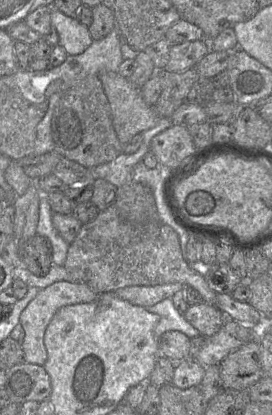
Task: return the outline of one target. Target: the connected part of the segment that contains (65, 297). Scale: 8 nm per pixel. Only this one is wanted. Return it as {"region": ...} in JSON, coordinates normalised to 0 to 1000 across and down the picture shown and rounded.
{"region":[[[213,677],[143,696],[132,713],[99,733],[70,764],[70,781],[88,795],[88,817],[77,827],[92,875],[158,882],[173,867],[173,846],[162,831],[162,802],[195,759],[213,745],[243,735],[338,728],[357,718],[320,687],[257,677]]]}

